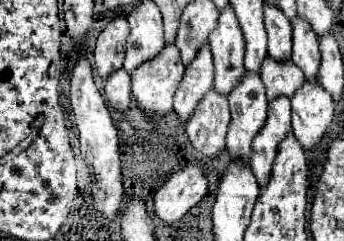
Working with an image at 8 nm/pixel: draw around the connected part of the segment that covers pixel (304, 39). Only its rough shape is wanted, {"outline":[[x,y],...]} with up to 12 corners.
{"outline":[[296,17],[292,61],[318,81],[320,49],[310,25]]}

